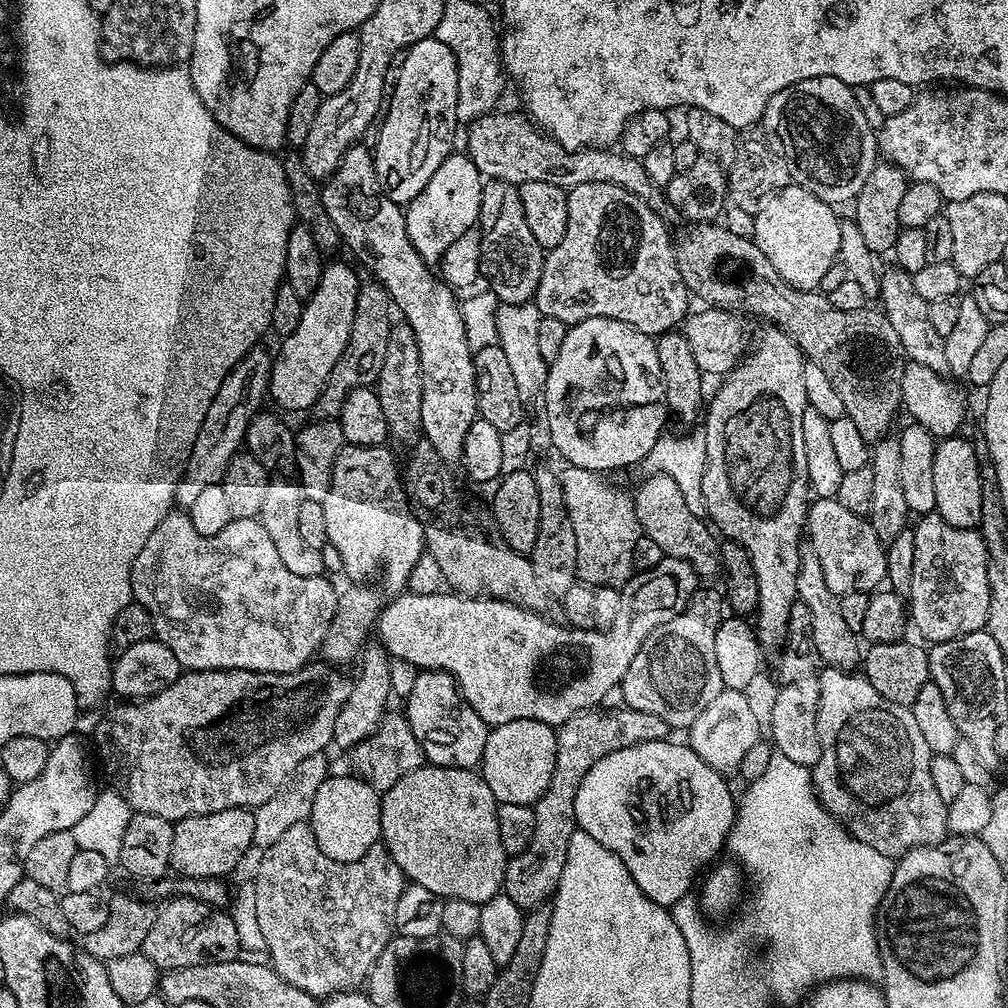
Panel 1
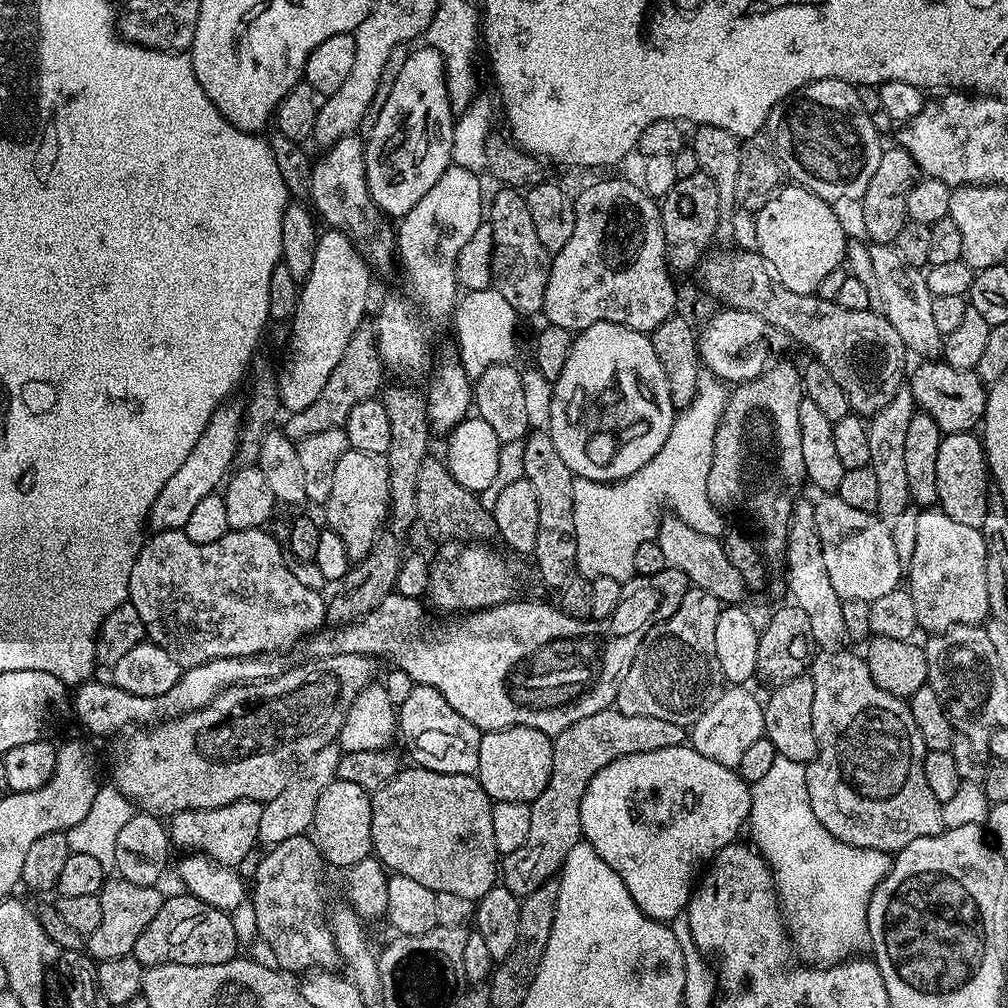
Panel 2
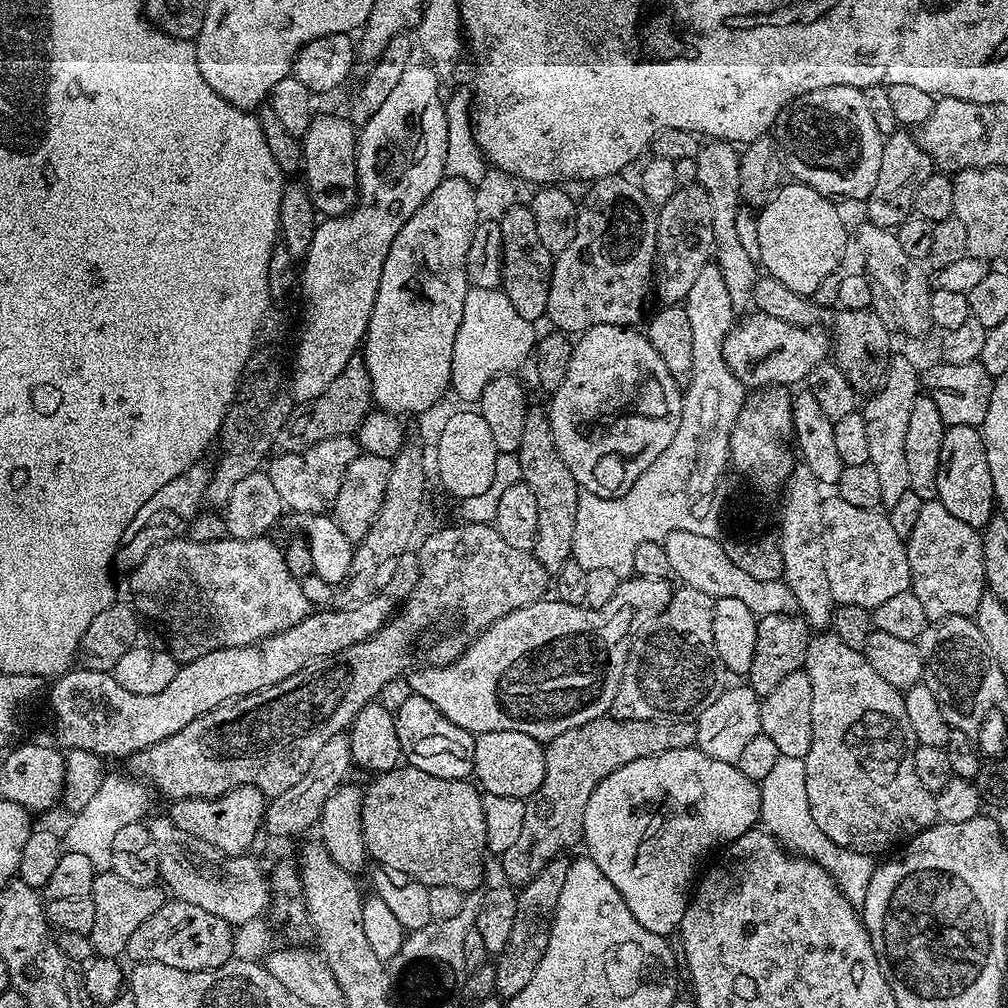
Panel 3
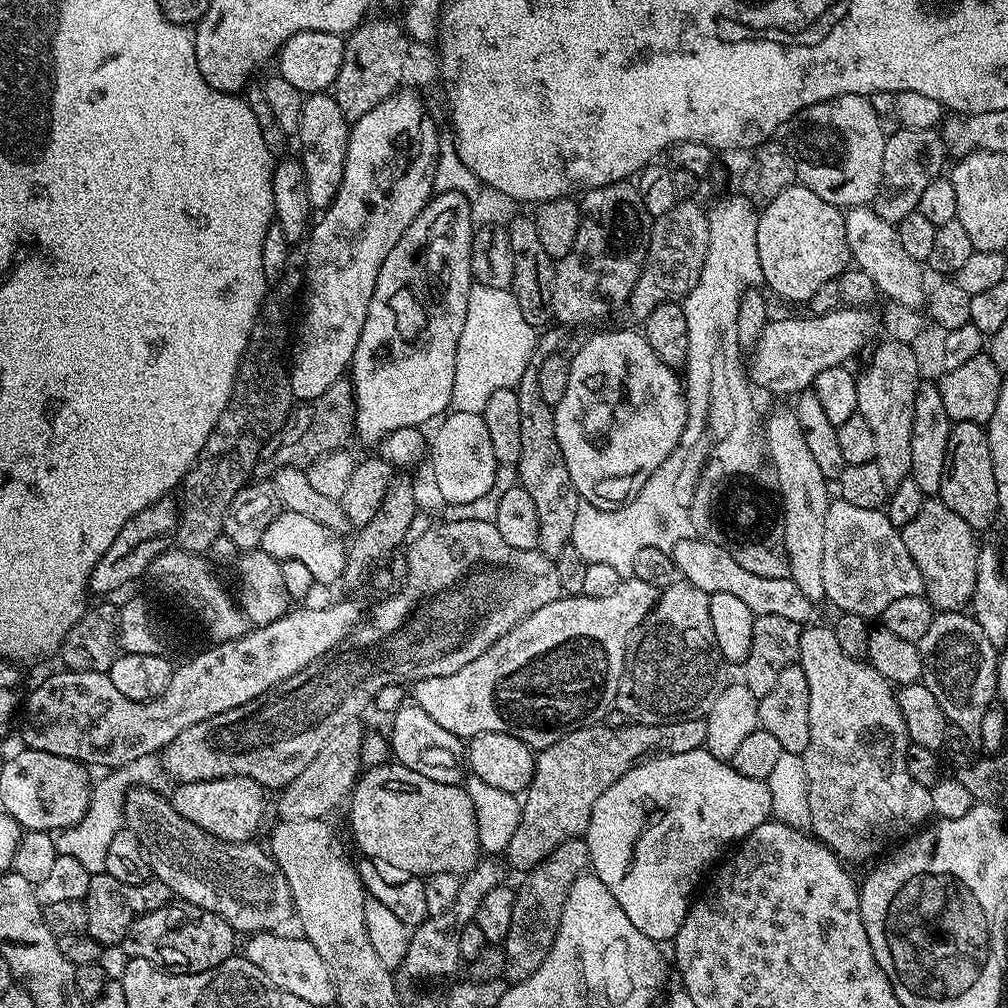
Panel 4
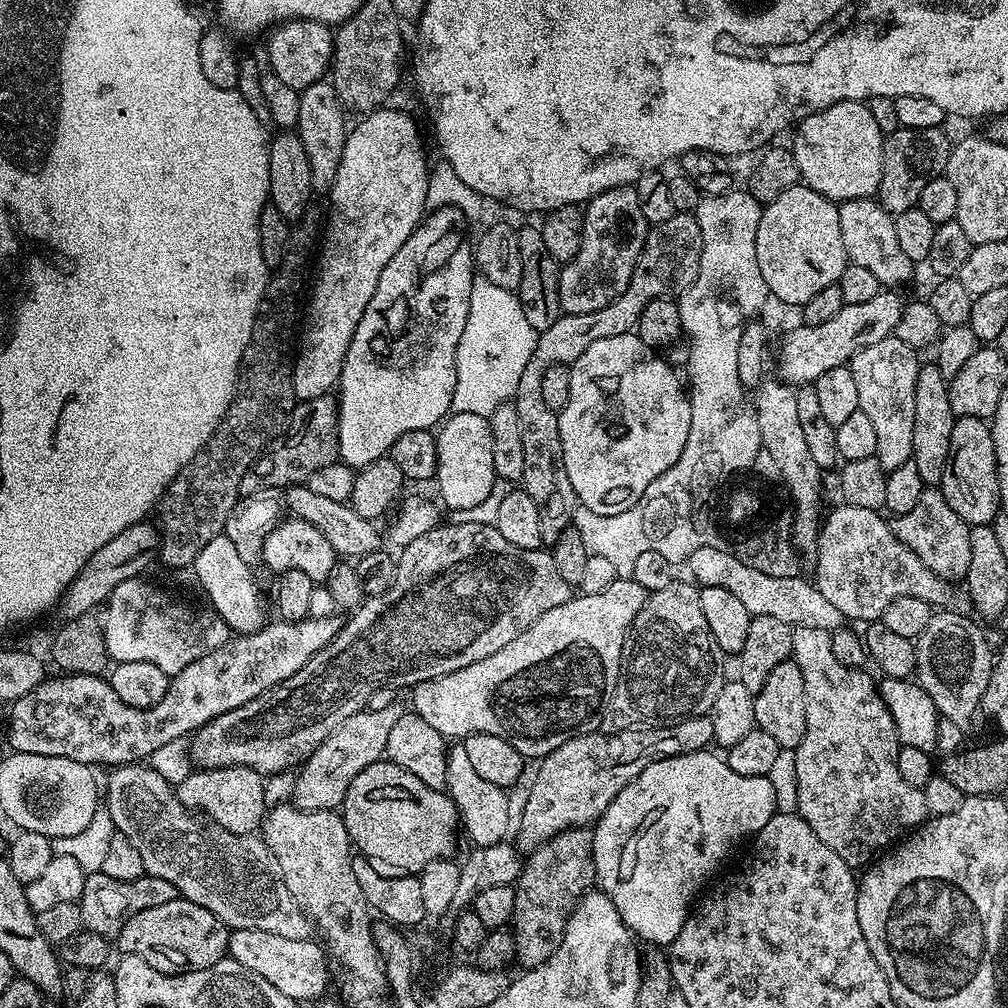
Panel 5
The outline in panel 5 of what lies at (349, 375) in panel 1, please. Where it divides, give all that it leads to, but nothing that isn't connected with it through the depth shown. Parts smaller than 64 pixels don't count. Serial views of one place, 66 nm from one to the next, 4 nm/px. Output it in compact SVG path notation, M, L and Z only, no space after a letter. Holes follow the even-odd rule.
M329 394L299 401L288 421L288 427L275 441L271 450L256 461L254 471L240 479L240 492L245 496L259 488L287 490L296 485L307 485L312 474L340 460L338 446L338 414L340 406L335 395ZM276 448L276 449L275 449ZM273 451L273 452L272 452Z

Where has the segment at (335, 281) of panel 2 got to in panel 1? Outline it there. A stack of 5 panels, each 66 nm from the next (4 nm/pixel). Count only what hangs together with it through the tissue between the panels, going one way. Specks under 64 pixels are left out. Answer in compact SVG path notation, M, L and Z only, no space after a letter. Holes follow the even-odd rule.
M325 263L318 290L314 290L312 297L304 301L298 327L294 334L279 341L280 353L275 353L272 362L268 390L270 400L278 407L288 412L307 413L316 405L322 386L326 386L326 378L330 378L330 370L334 370L334 362L338 362L342 350L346 350L350 326L354 326L354 306L358 302L361 283L361 277L356 277L350 265Z

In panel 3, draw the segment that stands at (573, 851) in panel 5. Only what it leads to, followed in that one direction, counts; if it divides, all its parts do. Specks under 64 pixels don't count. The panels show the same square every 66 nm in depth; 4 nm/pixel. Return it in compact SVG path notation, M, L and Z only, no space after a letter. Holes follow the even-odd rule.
M567 859L552 860L546 866L542 866L535 878L516 893L518 911L514 913L510 942L506 942L506 950L502 950L494 960L495 995L503 1001L514 998L514 994L522 994L522 990L526 990L530 978L534 978L534 970L538 970L538 962L542 962L542 954L546 954L546 942L550 942L550 930L558 910L558 894L562 894L562 886L566 883L568 866Z

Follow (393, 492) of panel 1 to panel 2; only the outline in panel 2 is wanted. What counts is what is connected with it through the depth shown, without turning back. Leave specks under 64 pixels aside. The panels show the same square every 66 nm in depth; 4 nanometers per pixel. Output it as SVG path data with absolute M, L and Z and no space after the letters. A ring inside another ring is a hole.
M349 450L342 454L334 469L334 486L326 503L331 535L345 544L352 562L362 559L376 541L388 519L390 470L387 455L366 454Z

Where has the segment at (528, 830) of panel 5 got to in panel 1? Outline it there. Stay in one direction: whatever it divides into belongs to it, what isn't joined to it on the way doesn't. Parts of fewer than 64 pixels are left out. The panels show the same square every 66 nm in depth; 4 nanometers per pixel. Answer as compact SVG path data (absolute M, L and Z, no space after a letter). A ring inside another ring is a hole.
M627 706L608 707L588 708L559 725L554 778L550 778L546 794L542 794L532 808L532 827L526 840L528 845L517 856L515 853L509 859L504 875L503 895L509 896L520 908L539 908L547 905L556 895L556 888L564 876L568 843L578 830L574 798L578 798L578 786L582 786L582 778L590 774L590 766L606 758L606 754L614 754L614 750L626 750L626 746L669 739L670 729L666 722L662 722L662 718L646 714L646 710L634 710Z

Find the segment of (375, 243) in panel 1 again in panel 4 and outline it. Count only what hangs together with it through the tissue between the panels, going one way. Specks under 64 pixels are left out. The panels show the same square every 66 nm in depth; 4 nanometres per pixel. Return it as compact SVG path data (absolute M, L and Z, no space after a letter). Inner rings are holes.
M314 92L305 95L302 106L302 122L298 133L301 144L298 159L300 165L304 167L306 191L310 194L313 209L327 208L336 196L346 166L349 131L350 123L342 114L342 110L338 110L335 95L328 92Z

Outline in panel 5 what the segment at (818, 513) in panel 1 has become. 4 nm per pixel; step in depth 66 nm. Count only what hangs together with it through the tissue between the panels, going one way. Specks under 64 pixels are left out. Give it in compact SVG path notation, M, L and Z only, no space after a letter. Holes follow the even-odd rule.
M837 503L837 508L832 513L827 513L820 530L820 542L816 545L816 576L814 583L816 589L832 603L837 610L842 610L842 614L849 621L864 620L863 622L876 622L883 617L886 606L894 602L894 598L922 598L933 609L944 610L955 598L956 592L951 583L938 574L934 574L923 562L918 559L898 538L894 538L892 525L887 519L883 520L883 515L874 510L862 510L858 506Z

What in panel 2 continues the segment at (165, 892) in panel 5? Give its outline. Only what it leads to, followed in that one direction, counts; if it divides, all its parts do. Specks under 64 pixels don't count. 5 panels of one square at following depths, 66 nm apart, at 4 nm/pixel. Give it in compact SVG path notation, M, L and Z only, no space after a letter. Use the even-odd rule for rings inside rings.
M119 878L105 879L98 893L102 902L102 922L99 923L98 930L86 938L87 955L96 962L131 956L134 942L138 942L142 930L146 930L146 926L150 926L150 921L154 919L154 914L162 910L166 896L160 890L156 886L138 886Z

